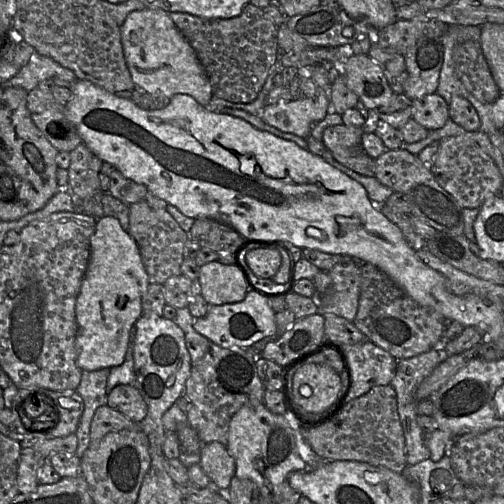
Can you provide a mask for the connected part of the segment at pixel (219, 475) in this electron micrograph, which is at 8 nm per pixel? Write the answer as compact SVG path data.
M209 442L202 445L199 465L220 491L227 491L235 475L235 460L226 445Z

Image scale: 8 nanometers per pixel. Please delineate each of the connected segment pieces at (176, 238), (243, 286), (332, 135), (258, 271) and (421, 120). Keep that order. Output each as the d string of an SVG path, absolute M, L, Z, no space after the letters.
M145 199L130 205L129 234L139 248L149 282L164 284L172 276L181 275L181 264L184 260L183 249L189 235L168 213L166 209L156 209Z
M213 261L199 269L196 289L210 305L241 302L250 288L245 273L236 265Z
M344 124L326 127L322 142L345 167L364 176L375 177L375 159L362 146L363 130Z
M262 247L250 250L246 254L249 269L259 278L272 279L278 284L291 281L291 260L286 271L278 272L282 265L282 255L276 248Z
M436 92L412 100L412 118L429 131L439 129L449 119L448 104Z

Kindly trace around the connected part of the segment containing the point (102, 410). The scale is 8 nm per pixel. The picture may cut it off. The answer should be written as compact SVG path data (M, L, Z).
M107 405L100 406L95 411L90 426L91 446L98 445L99 441L108 433L120 430L142 430L142 426L141 423L129 420Z

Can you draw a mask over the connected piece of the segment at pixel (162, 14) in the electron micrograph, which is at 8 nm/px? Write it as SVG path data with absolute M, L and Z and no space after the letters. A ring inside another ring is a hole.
M160 8L131 12L121 26L121 42L132 80L142 91L169 100L176 94L187 94L204 107L211 105L213 89L207 73L169 12Z

